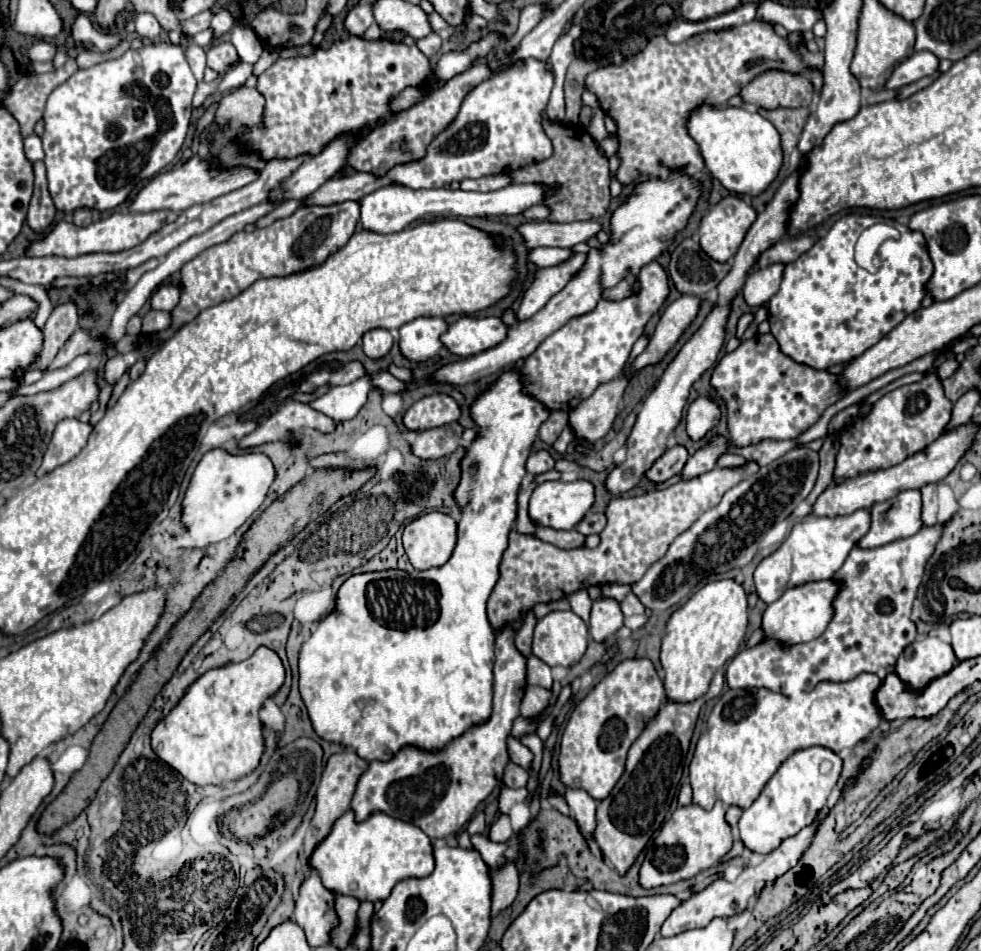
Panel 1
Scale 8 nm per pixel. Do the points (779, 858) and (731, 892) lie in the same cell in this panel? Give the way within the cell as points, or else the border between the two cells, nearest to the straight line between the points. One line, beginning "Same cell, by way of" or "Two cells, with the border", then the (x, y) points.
Same cell, by way of (755, 877)

